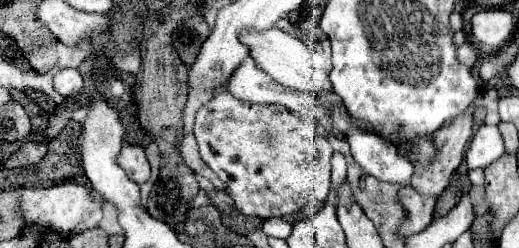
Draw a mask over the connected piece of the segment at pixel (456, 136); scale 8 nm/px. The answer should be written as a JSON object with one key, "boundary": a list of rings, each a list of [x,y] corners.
{"boundary":[[[460,115],[454,119],[448,129],[444,127],[442,131],[436,131],[434,143],[440,149],[438,157],[430,167],[416,165],[414,175],[410,185],[420,193],[420,195],[430,195],[430,197],[440,197],[444,189],[448,187],[448,181],[452,173],[458,169],[462,161],[462,153],[472,137],[472,115]]]}

